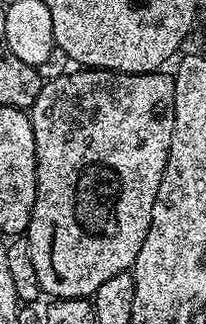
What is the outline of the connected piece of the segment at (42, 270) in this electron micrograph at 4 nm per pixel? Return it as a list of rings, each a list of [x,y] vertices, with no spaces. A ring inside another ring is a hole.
[[[83,67],[75,70],[77,73],[64,73],[61,77],[56,77],[53,81],[45,80],[38,91],[38,99],[34,99],[30,110],[32,118],[32,130],[34,131],[34,147],[36,148],[36,202],[32,208],[32,218],[28,224],[26,240],[30,247],[30,259],[34,259],[34,271],[38,274],[38,283],[45,294],[49,293],[49,298],[63,299],[65,297],[91,298],[106,283],[106,279],[114,279],[114,275],[127,273],[138,259],[138,251],[142,251],[142,242],[146,239],[146,231],[150,231],[150,219],[154,211],[154,199],[158,199],[158,187],[162,183],[162,171],[166,171],[166,159],[170,151],[170,139],[174,135],[174,83],[175,76],[168,71],[157,71],[154,73],[115,73],[109,69],[85,69]]]

